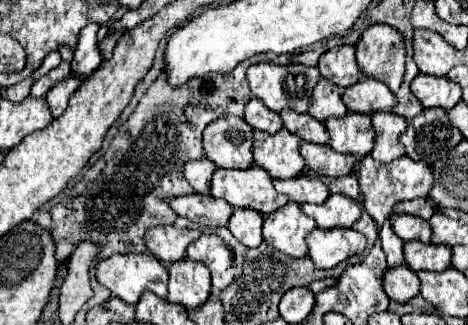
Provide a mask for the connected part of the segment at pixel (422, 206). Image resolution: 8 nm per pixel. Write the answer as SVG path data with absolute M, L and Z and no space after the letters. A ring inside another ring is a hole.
M416 198L416 200L408 200L408 202L400 202L400 206L396 206L396 212L406 212L406 214L414 214L420 216L424 220L430 220L430 216L436 212L436 206L430 198Z

